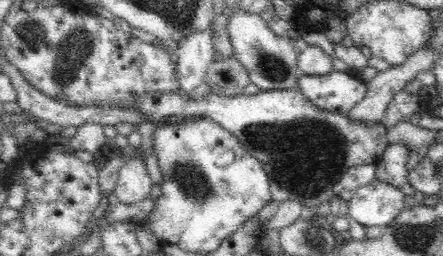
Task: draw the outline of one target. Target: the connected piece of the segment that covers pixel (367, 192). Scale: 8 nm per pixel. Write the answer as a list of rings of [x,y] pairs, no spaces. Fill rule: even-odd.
[[[373,180],[352,191],[347,217],[365,228],[387,227],[404,209],[402,189]]]

